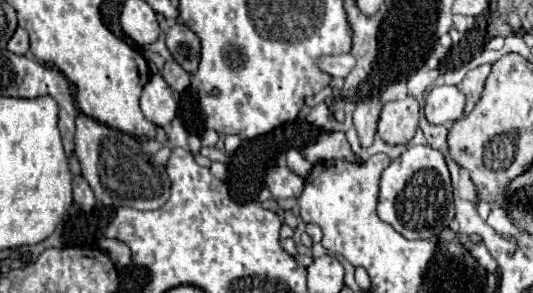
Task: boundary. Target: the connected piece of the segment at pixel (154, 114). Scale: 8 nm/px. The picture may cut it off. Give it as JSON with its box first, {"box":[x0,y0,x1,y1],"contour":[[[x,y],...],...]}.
{"box":[140,74,178,126],"contour":[[[154,74],[146,82],[142,96],[140,96],[140,108],[142,108],[144,116],[158,126],[170,124],[172,118],[177,116],[178,103],[174,100],[170,86],[164,82],[164,78],[160,74]]]}

